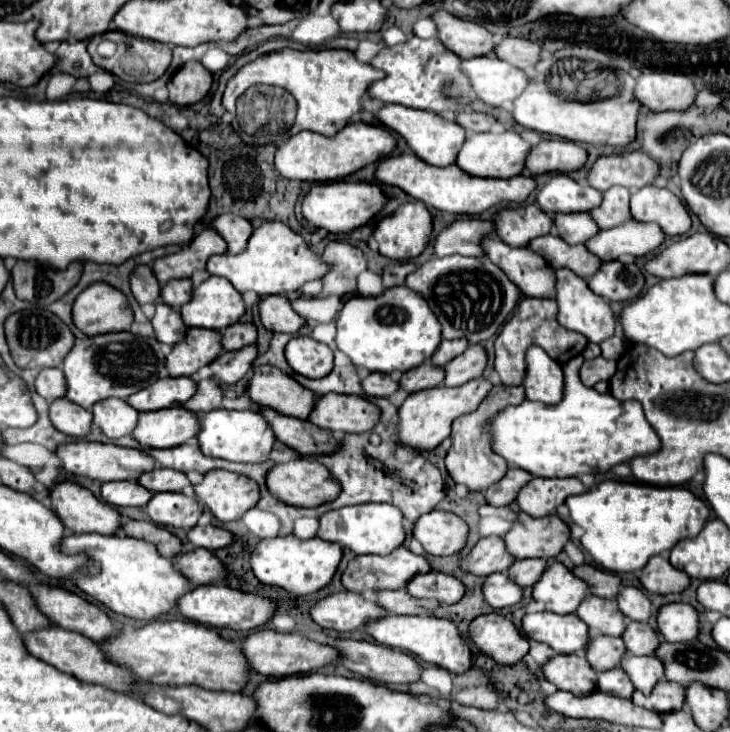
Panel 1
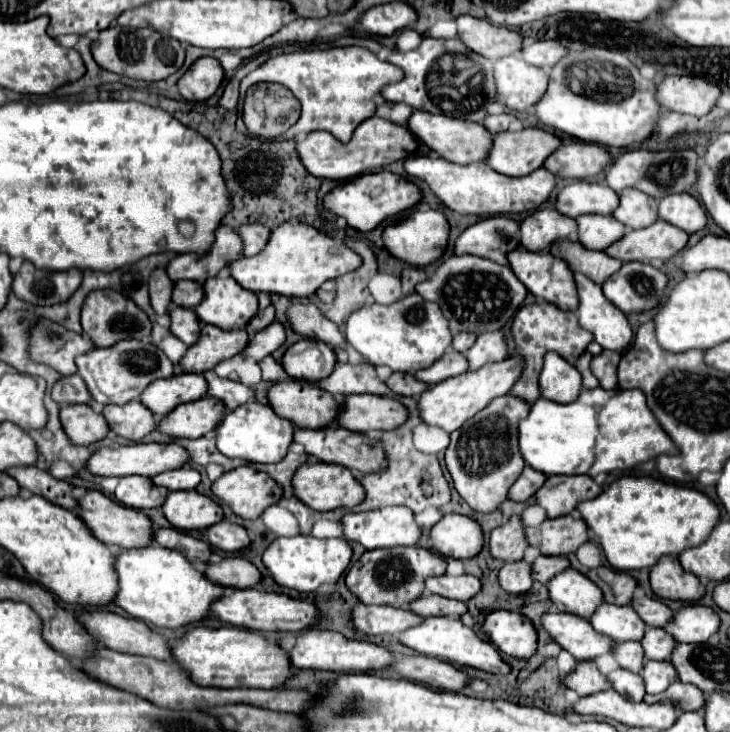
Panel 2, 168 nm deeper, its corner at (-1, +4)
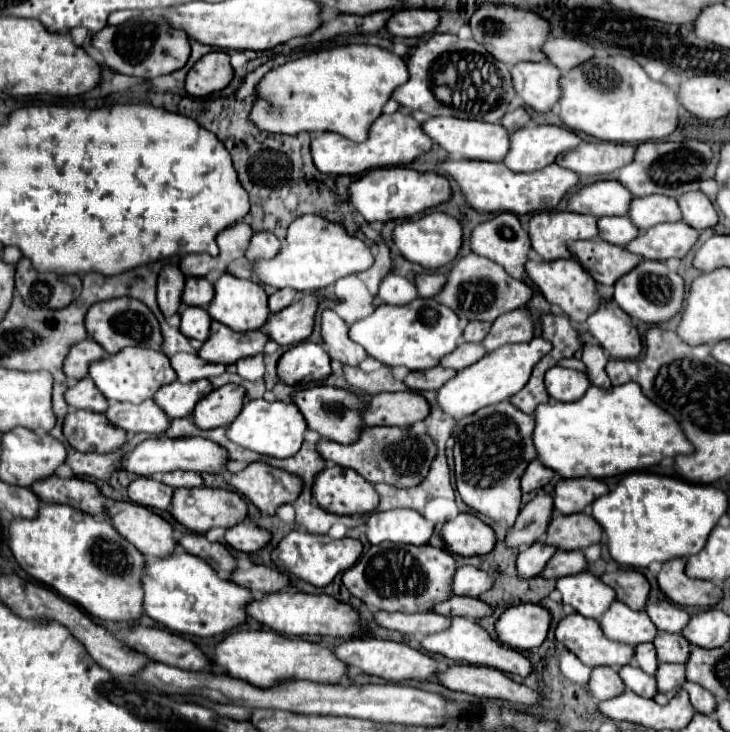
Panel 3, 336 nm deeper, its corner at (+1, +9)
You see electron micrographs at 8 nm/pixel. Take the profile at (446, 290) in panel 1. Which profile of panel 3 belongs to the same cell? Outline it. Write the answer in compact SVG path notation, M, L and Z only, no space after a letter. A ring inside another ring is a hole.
M470 253L454 261L452 271L448 273L448 283L436 299L442 301L446 307L450 307L462 321L490 321L492 323L498 315L524 307L530 301L532 293L534 291L526 283L510 277L502 267L492 263L490 259Z

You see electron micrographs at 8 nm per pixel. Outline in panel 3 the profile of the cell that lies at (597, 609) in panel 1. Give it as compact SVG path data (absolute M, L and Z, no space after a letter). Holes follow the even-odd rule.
M620 601L612 603L610 611L602 615L600 627L608 639L630 645L654 641L654 637L658 635L658 629L644 611L634 611Z

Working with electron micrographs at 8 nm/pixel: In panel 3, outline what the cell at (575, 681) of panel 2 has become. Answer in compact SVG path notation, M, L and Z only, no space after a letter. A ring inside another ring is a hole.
M596 667L592 671L590 683L588 683L588 691L598 699L598 701L606 701L606 699L614 699L616 695L624 693L624 685L622 679L618 675L616 669L612 667Z

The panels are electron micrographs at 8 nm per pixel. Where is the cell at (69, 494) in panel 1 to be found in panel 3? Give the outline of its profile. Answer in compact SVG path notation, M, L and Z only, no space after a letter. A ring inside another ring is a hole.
M118 501L114 507L108 507L108 517L114 529L146 557L168 557L176 551L178 541L174 539L172 525L154 511Z

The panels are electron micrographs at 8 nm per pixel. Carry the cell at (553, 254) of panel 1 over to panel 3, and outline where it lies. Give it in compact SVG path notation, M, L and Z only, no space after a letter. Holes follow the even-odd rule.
M602 239L574 241L570 243L570 253L586 271L590 271L590 275L600 285L606 287L612 287L622 275L630 273L636 265L644 261L640 255L634 255L618 245L610 245Z

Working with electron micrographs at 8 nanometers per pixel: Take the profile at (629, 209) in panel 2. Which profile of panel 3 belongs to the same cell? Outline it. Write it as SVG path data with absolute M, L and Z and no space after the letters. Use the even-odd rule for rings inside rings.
M648 195L632 201L628 217L640 231L646 231L664 221L682 221L682 211L674 197Z

